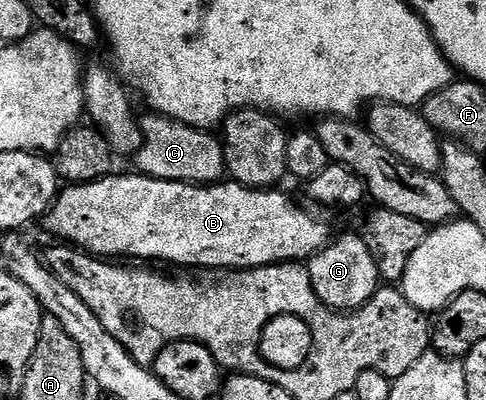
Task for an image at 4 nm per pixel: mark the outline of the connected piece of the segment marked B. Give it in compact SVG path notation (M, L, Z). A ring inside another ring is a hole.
M112 174L103 177L101 180L94 180L92 184L72 184L70 186L64 187L60 191L59 195L55 197L54 204L51 205L47 210L47 215L45 217L45 223L47 223L47 228L55 236L60 236L60 241L66 242L68 245L74 246L92 256L98 256L100 258L123 258L119 256L136 256L136 261L139 262L151 262L147 260L168 260L171 264L184 264L187 268L219 268L215 270L242 270L244 268L260 268L266 264L286 264L288 262L303 262L308 258L315 255L316 252L321 251L324 246L329 243L329 237L332 235L331 228L318 216L315 212L310 212L307 208L298 208L285 193L279 192L283 190L268 190L265 188L247 188L244 184L237 184L234 182L216 182L214 184L209 184L206 186L200 186L197 184L183 184L181 182L173 182L172 180L154 180L152 176L145 176L142 174L134 174L135 176L118 176L118 174Z

